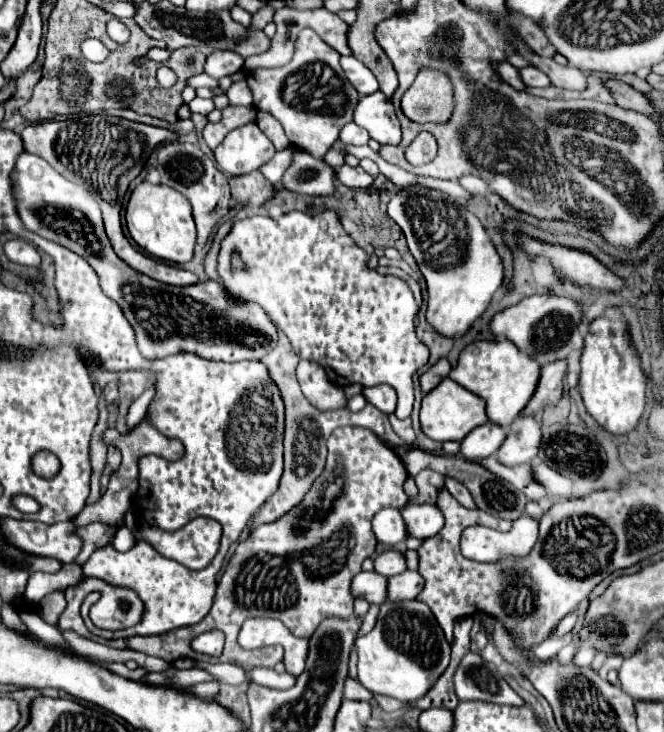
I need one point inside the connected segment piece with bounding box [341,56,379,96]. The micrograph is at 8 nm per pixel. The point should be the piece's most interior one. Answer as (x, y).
(358, 74)

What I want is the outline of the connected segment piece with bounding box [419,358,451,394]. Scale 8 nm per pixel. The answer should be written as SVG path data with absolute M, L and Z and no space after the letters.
M441 358L435 366L431 366L423 376L419 376L419 384L421 384L421 392L427 394L431 392L447 374L449 374L451 366L449 366L449 360L447 358Z

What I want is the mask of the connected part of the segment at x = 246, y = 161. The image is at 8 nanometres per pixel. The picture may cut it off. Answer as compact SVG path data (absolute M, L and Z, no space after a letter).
M255 122L231 130L215 148L217 166L223 172L241 176L259 170L275 154L273 142L259 130Z

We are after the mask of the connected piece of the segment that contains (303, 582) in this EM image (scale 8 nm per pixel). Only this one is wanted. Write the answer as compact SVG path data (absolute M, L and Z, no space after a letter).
M345 426L337 428L329 440L329 468L315 480L303 504L293 508L281 520L263 524L253 530L251 536L239 542L227 570L217 586L215 604L211 612L193 626L195 634L207 630L225 632L223 656L205 656L193 652L189 640L179 640L175 632L165 632L159 636L133 636L127 640L105 640L93 636L79 614L79 606L85 596L99 582L95 578L83 578L79 584L65 590L67 608L59 618L61 630L75 630L77 634L91 638L95 642L113 648L131 648L145 652L149 656L175 662L179 656L195 658L205 662L229 662L245 672L253 668L273 668L283 660L283 650L243 650L237 644L237 632L247 618L269 616L285 622L293 636L309 638L317 630L317 624L329 616L349 618L353 614L353 598L349 594L349 584L357 572L361 572L361 562L375 552L377 540L371 532L371 520L381 508L403 508L409 496L403 490L407 470L399 456L369 428Z

